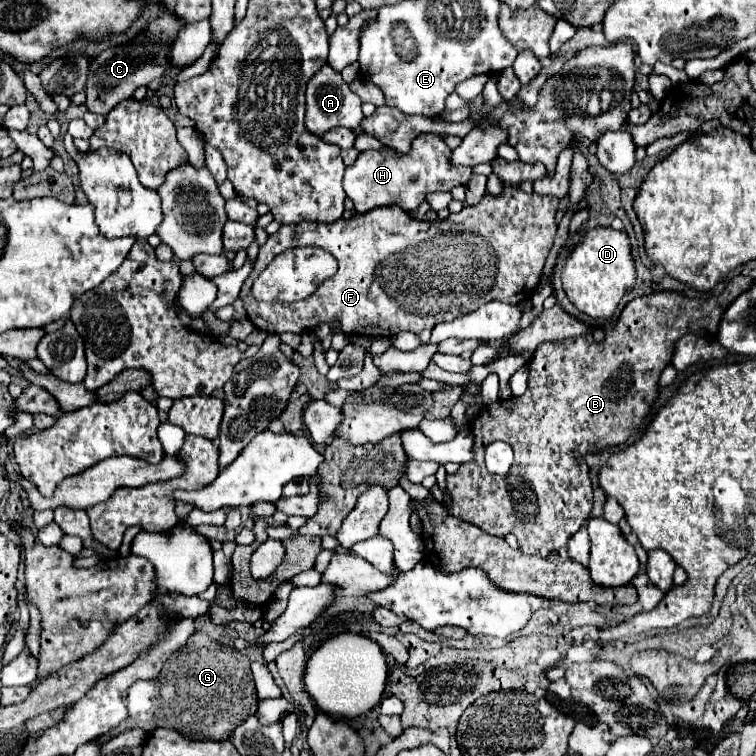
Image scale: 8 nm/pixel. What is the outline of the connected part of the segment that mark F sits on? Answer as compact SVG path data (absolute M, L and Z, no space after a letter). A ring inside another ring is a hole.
M505 186L499 196L485 194L479 204L463 206L461 212L449 214L445 220L435 222L415 220L409 212L397 206L381 206L365 214L355 214L349 220L339 218L333 224L301 222L295 226L281 226L261 246L253 272L245 280L239 298L243 300L249 320L267 334L311 332L321 322L329 324L331 330L337 330L345 336L393 338L401 330L419 334L421 330L431 330L439 322L461 318L491 300L501 300L513 306L527 300L539 284L547 254L555 240L557 206L559 198L555 196L539 196L535 192L525 194L519 186ZM297 246L317 246L331 252L339 262L337 274L323 282L309 298L301 302L285 304L255 300L251 296L253 280L277 254Z

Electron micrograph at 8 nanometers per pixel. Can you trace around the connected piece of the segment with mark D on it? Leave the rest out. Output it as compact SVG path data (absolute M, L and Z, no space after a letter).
M597 226L589 230L583 242L565 260L561 272L567 298L591 318L611 318L619 300L635 286L635 262L631 256L631 240L625 232Z

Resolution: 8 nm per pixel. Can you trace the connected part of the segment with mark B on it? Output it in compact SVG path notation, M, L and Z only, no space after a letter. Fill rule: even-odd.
M735 276L735 278L731 278L731 282L727 284L727 288L725 288L719 296L697 298L697 300L687 298L687 296L683 296L683 294L679 294L679 292L655 292L655 294L649 294L649 296L641 296L641 298L631 300L631 302L623 308L619 320L617 320L613 326L607 328L603 342L595 342L593 336L587 332L585 336L577 336L577 338L569 338L569 340L559 340L559 342L553 342L553 344L541 344L541 348L537 348L537 352L535 352L533 358L529 360L529 388L527 388L527 392L525 392L523 396L519 396L519 398L499 400L497 404L485 406L485 408L481 410L481 414L479 414L473 422L469 422L471 432L473 432L473 436L475 436L475 448L473 448L473 450L475 450L475 458L473 458L471 462L467 462L467 464L461 464L461 468L459 468L457 474L447 476L447 490L449 490L451 498L453 498L453 506L449 506L447 512L449 512L451 516L457 516L457 518L461 518L461 520L465 520L465 522L471 522L471 524L483 528L485 532L489 532L489 534L493 534L493 536L503 536L503 534L507 534L507 532L515 534L515 536L517 536L517 542L519 542L519 548L521 548L521 552L525 552L525 554L549 556L549 554L559 552L561 548L565 548L565 546L567 546L567 540L581 528L581 524L585 522L585 518L589 516L591 506L593 506L593 490L589 488L589 466L587 466L587 462L585 462L585 456L587 456L589 452L599 452L599 450L609 448L609 446L625 444L625 442L627 442L629 438L633 438L641 428L647 428L647 426L645 426L645 416L649 416L651 410L653 410L653 404L655 404L657 394L659 394L659 376L661 376L661 372L665 370L665 366L671 364L675 342L677 342L681 336L685 336L685 334L695 334L695 336L705 336L705 338L711 334L711 338L715 338L715 336L717 336L717 324L721 322L721 316L725 314L725 308L729 308L729 304L731 304L741 292L747 292L753 282L755 282L755 280L749 278L749 276ZM495 440L503 440L503 442L507 442L509 446L513 446L513 450L515 450L515 462L513 462L509 474L505 474L505 476L495 476L495 474L491 474L491 472L487 472L487 470L483 468L485 446L491 444L491 442L495 442Z

